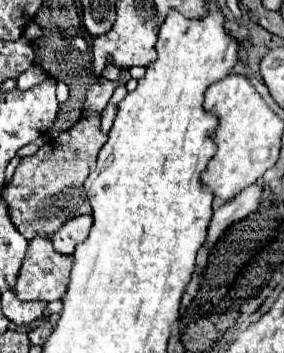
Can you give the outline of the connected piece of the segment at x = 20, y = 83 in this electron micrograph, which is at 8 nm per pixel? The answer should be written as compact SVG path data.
M33 64L31 68L27 68L27 70L17 78L17 88L19 88L19 90L29 90L29 88L33 88L33 86L44 81L46 77L47 75L43 68Z

